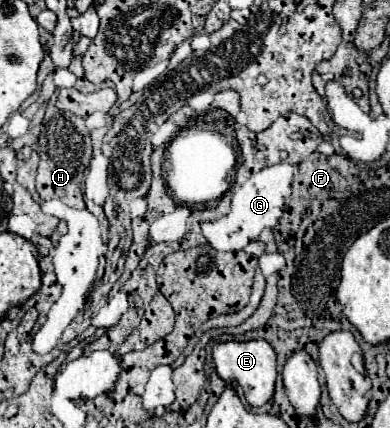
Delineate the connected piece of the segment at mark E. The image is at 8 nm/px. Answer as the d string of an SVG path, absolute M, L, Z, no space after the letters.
M265 339L251 341L223 341L213 345L213 363L217 375L225 381L235 381L245 393L245 399L251 407L259 407L273 397L277 369L275 369L275 351Z

